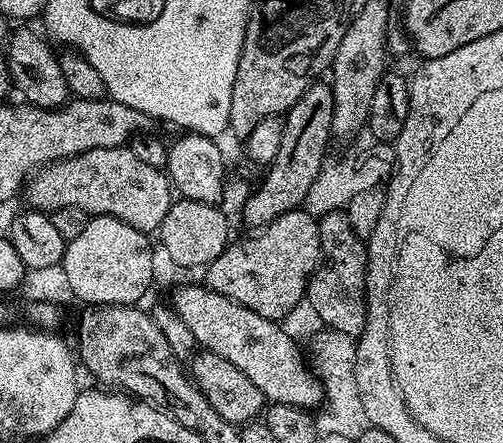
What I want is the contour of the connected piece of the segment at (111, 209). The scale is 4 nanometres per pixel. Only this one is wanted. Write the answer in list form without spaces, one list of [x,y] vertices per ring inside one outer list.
[[[128,147],[93,149],[63,161],[56,161],[45,169],[39,169],[24,186],[24,198],[27,201],[25,204],[31,209],[53,211],[76,207],[87,215],[115,217],[147,235],[153,234],[164,222],[164,215],[168,213],[172,202],[170,193],[172,194],[172,186],[169,176],[163,170],[148,167],[148,163],[140,163],[140,159],[136,159],[136,155],[132,155]]]

